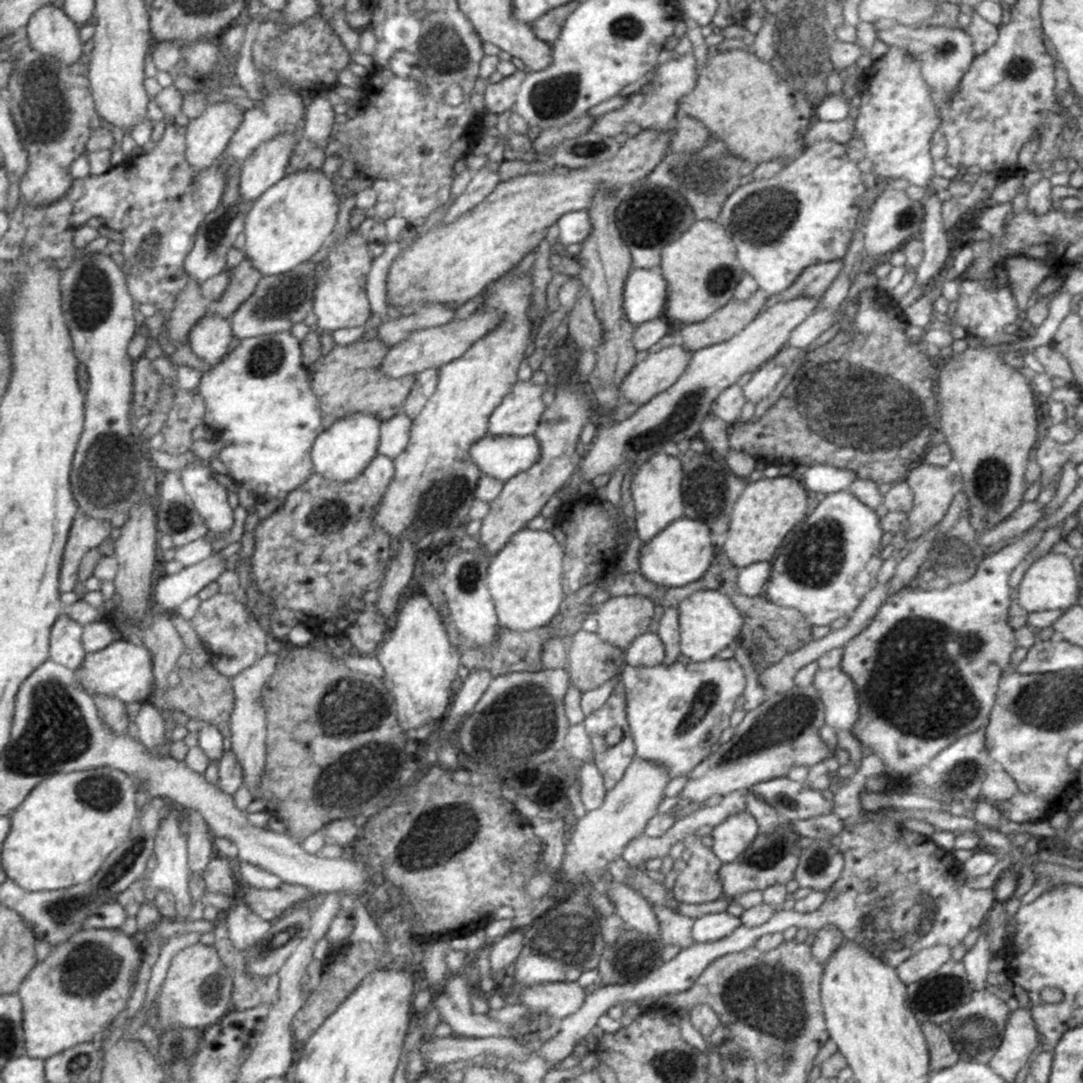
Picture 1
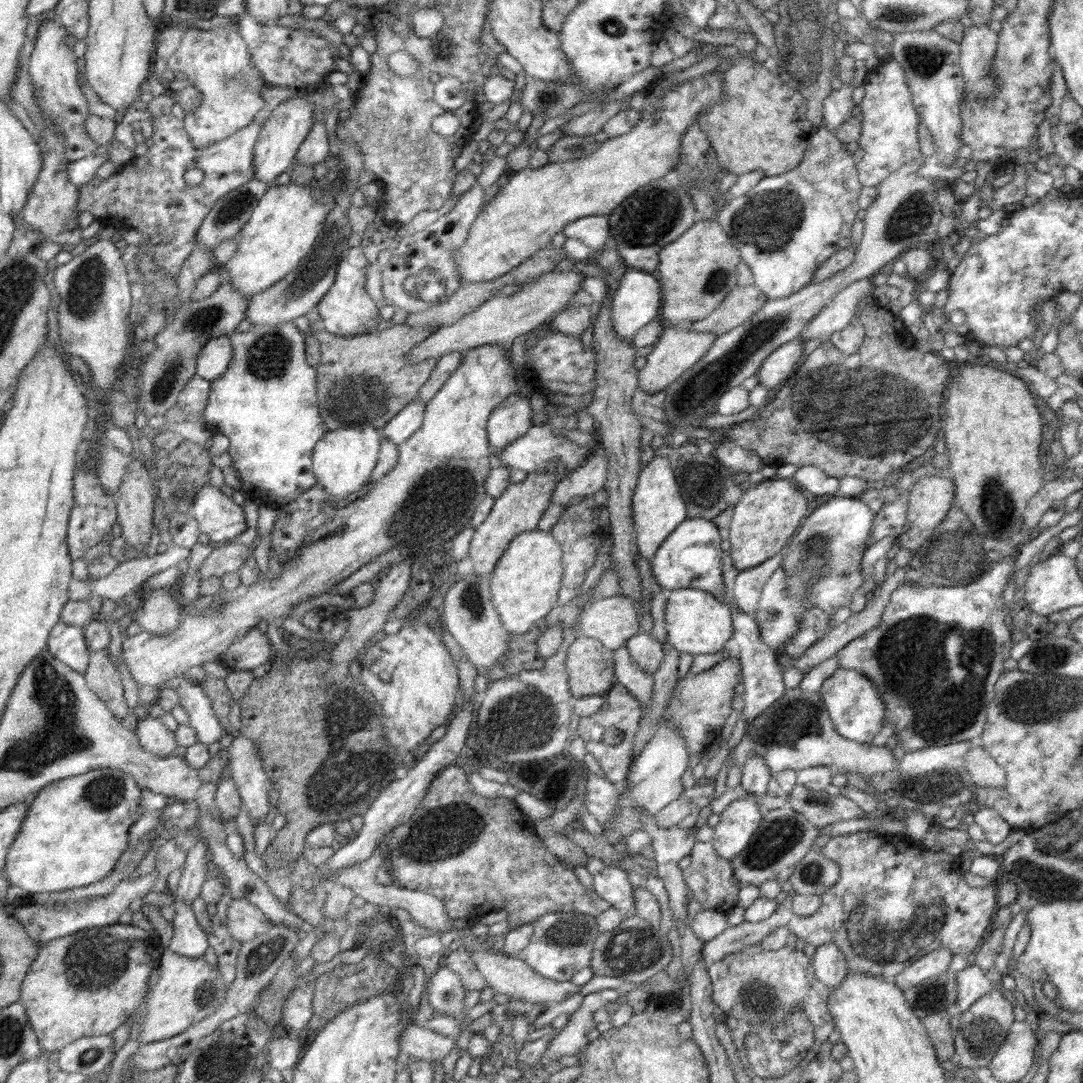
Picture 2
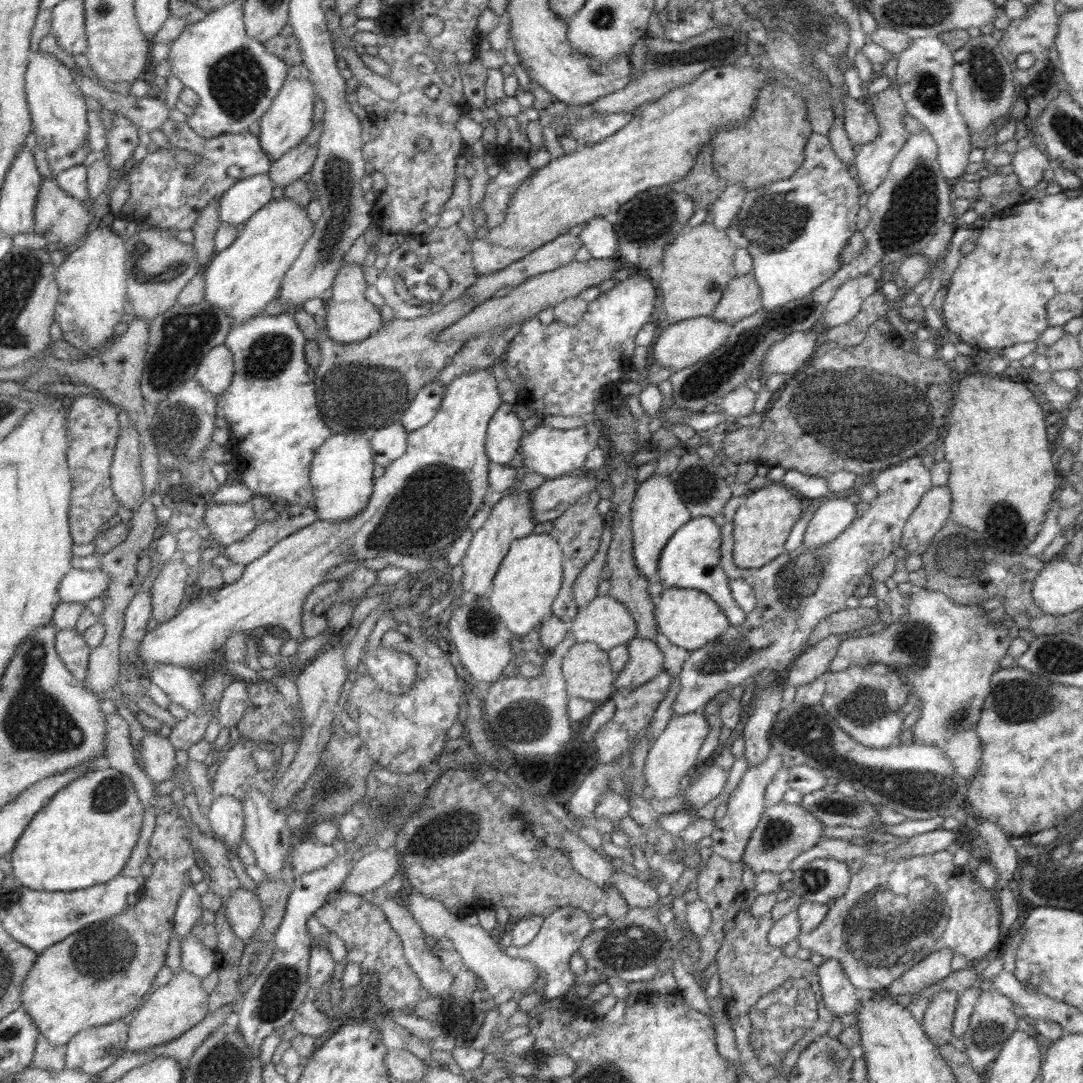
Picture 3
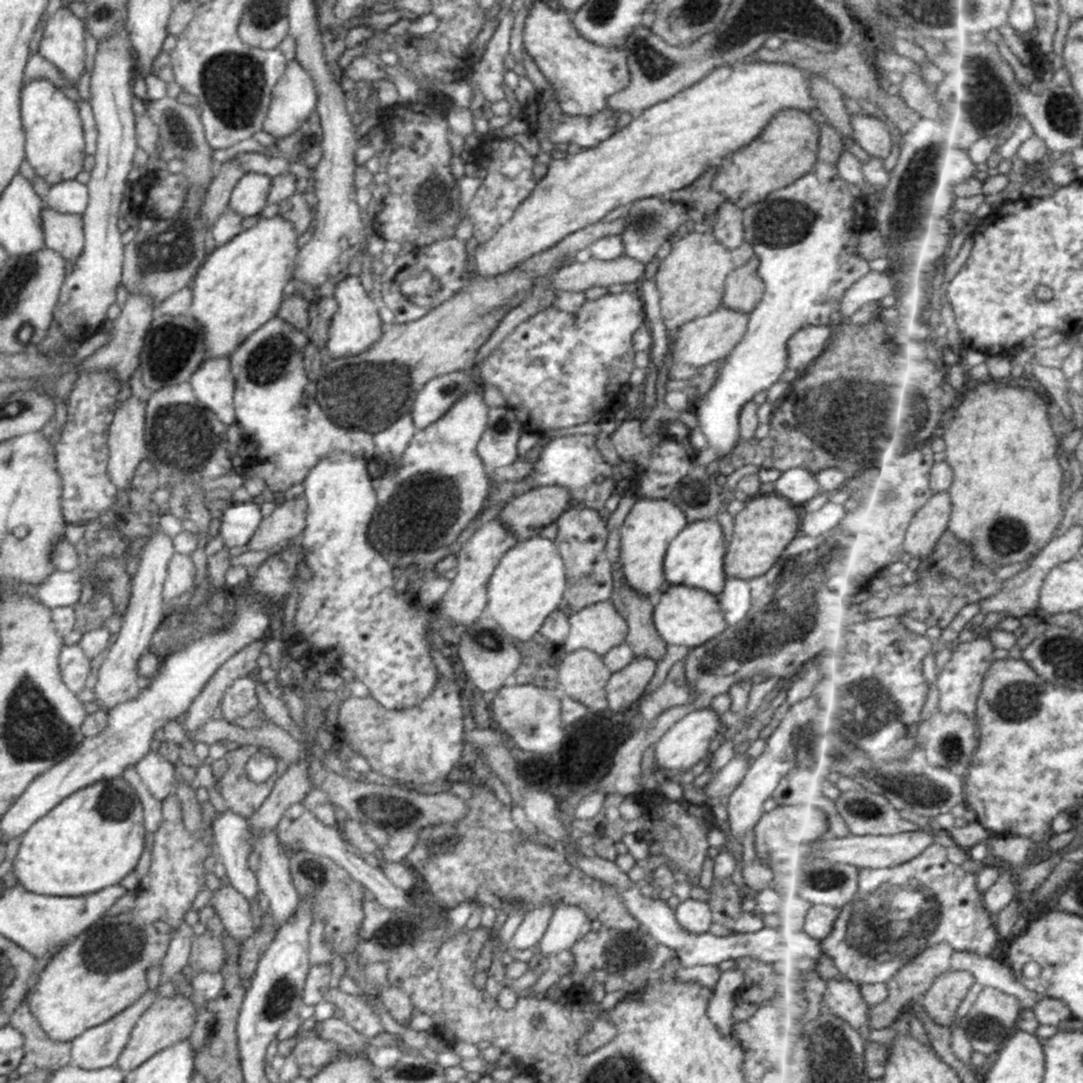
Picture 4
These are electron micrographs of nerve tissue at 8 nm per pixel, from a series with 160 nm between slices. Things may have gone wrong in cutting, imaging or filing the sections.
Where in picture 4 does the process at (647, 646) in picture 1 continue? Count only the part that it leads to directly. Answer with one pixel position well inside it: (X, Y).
(623, 689)

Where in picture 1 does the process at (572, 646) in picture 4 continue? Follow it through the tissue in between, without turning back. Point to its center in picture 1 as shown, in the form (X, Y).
(621, 619)

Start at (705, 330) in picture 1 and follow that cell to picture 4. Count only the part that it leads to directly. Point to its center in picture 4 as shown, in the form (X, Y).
(743, 289)

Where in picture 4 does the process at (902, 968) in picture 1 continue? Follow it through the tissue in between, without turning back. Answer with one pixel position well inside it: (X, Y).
(915, 978)

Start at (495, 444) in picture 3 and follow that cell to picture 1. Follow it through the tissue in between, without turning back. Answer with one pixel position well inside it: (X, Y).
(519, 413)

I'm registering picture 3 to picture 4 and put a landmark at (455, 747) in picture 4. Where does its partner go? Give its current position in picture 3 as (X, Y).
(456, 743)

